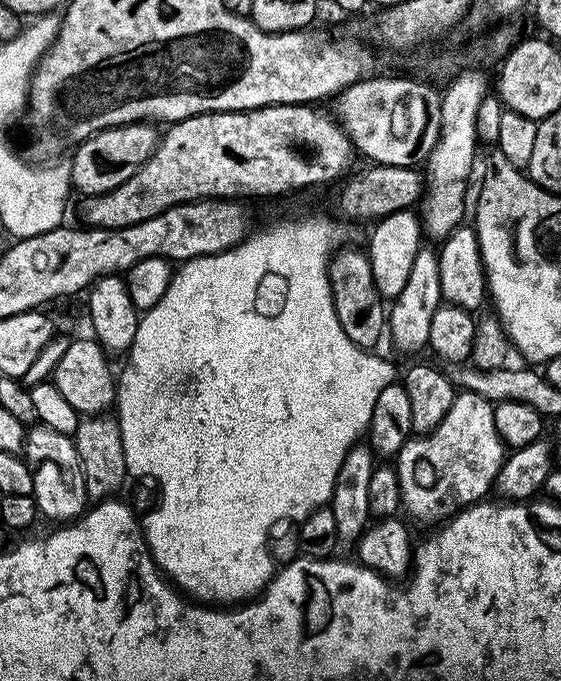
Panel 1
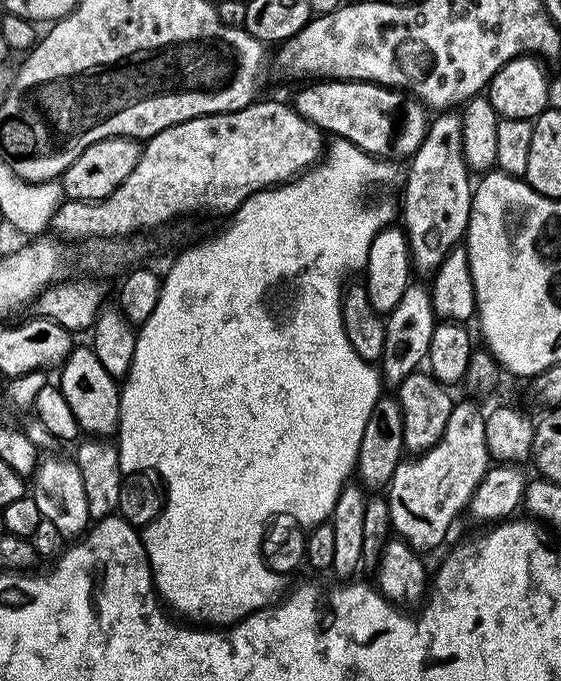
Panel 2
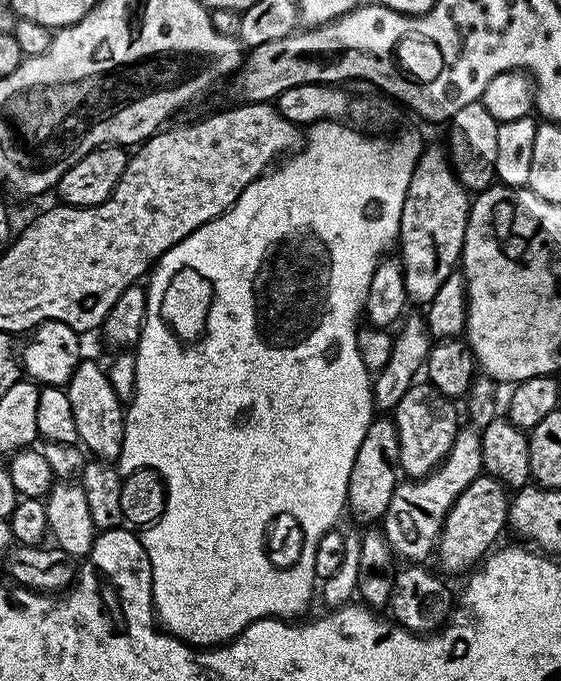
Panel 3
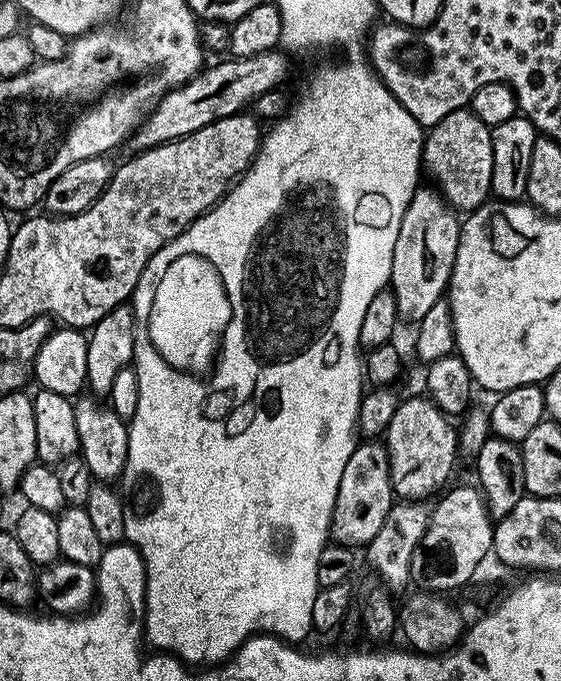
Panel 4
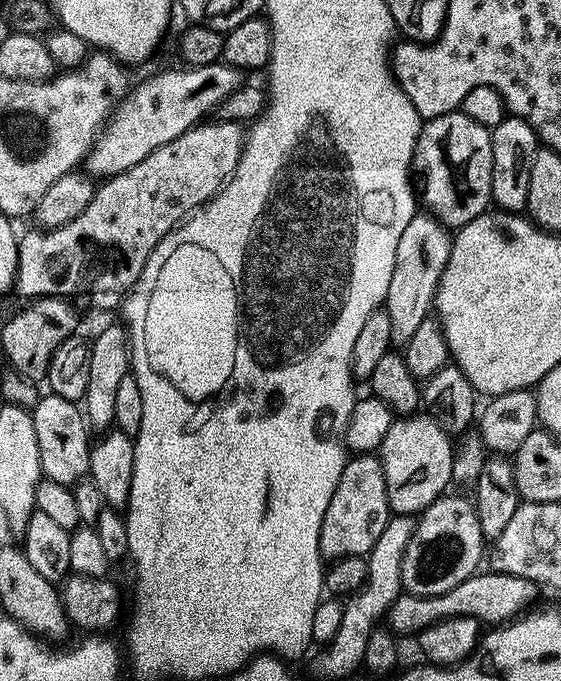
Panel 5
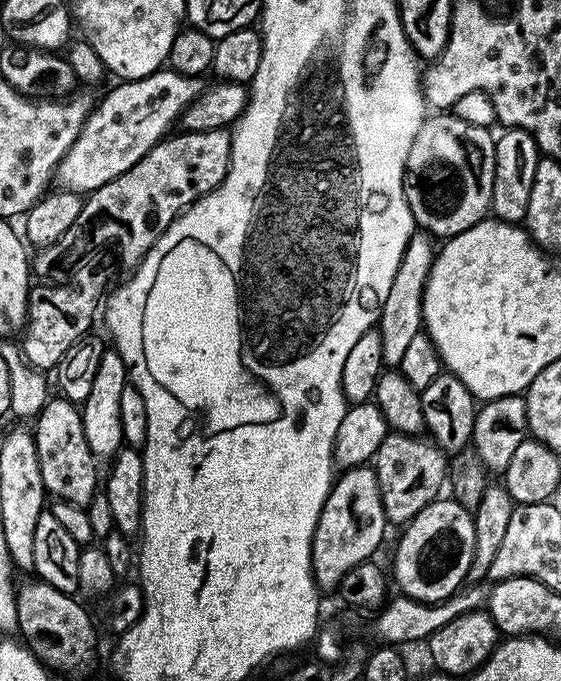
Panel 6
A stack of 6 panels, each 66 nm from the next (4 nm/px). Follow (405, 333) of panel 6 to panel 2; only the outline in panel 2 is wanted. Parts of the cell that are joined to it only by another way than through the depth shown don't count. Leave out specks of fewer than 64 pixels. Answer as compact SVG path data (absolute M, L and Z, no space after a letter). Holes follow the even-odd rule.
M452 110L437 116L429 123L422 146L407 161L408 177L404 180L402 227L408 234L412 267L425 274L437 272L446 254L465 239L474 191L474 180L464 161L464 121Z

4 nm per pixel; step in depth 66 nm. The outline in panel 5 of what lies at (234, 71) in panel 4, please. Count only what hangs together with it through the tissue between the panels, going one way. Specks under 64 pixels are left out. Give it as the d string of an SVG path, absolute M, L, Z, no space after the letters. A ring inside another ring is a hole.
M226 63L179 66L173 72L160 72L133 87L108 117L101 133L86 157L87 175L92 178L117 176L130 166L138 166L146 154L154 154L158 146L174 142L186 130L207 121L219 109L220 103L241 88L241 69Z

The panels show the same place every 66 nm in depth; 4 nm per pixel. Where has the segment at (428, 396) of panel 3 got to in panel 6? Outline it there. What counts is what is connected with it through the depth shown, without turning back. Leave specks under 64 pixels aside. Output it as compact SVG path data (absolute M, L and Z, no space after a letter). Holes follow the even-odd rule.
M389 431L374 457L382 510L389 525L408 525L430 501L441 495L440 487L445 487L448 475L448 461L446 453L431 439Z

